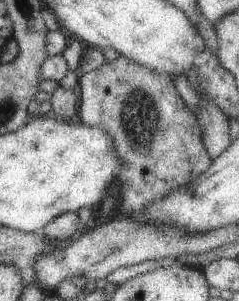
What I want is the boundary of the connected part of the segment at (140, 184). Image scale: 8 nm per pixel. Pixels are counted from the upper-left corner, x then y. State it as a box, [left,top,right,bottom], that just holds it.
[77,56,211,223]

